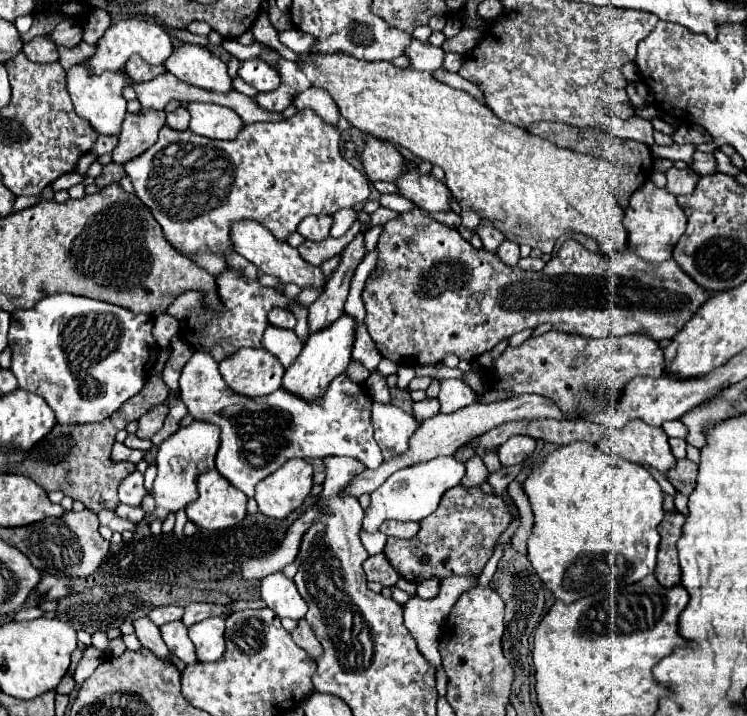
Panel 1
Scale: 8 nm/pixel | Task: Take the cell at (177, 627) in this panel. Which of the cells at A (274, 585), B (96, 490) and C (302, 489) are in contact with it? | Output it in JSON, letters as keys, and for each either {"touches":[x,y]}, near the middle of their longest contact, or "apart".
{"A":"apart","B":"apart","C":"apart"}

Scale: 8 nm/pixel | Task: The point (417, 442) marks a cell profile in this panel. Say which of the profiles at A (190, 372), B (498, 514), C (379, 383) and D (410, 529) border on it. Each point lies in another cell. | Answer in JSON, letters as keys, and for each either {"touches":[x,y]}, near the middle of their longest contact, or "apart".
{"A":{"touches":[374,468]},"B":"apart","C":"apart","D":"apart"}

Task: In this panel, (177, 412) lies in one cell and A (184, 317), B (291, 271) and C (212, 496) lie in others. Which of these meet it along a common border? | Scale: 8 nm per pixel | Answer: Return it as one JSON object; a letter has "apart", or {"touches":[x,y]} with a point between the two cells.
{"A":"apart","B":"apart","C":"apart"}

